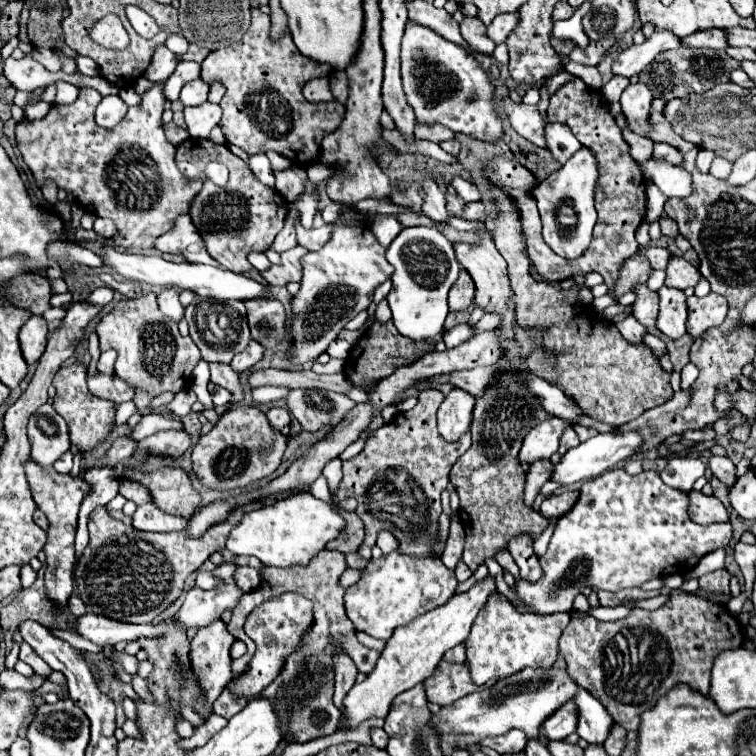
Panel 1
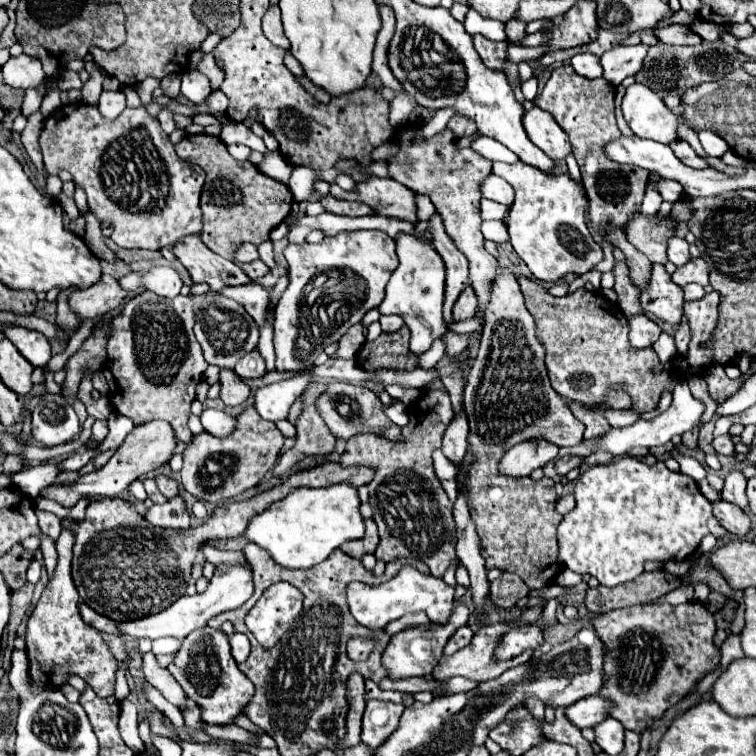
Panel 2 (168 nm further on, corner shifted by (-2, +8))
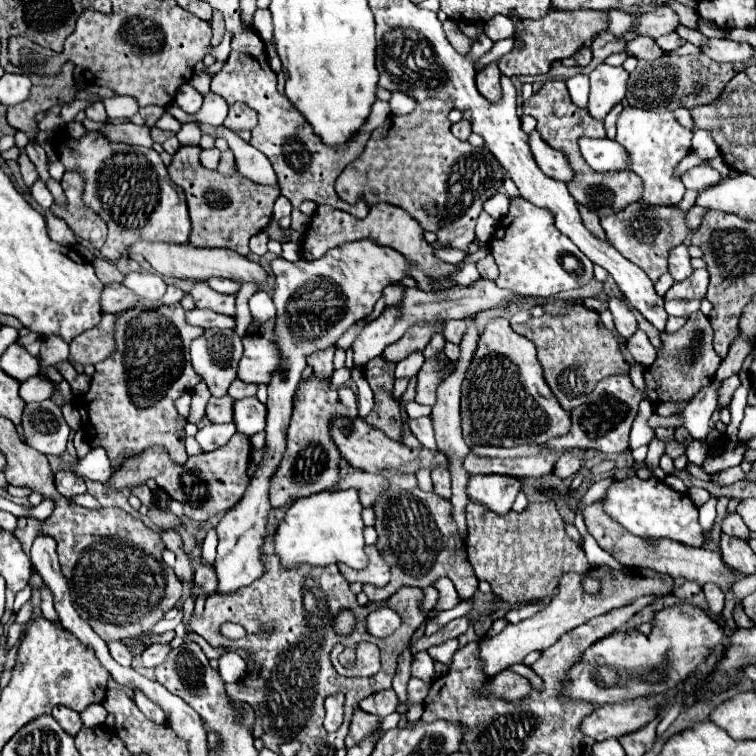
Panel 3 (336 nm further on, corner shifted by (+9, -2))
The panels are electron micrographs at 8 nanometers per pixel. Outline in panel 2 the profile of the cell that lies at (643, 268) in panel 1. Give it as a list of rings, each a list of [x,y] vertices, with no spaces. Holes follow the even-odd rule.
[[[637,212],[629,226],[625,226],[627,240],[651,262],[659,264],[667,262],[667,238],[673,236],[673,230],[675,222],[671,216],[661,222],[657,216],[643,216],[641,212]]]

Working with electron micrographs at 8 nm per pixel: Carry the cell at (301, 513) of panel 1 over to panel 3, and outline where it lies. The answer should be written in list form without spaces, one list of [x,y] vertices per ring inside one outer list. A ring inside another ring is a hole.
[[[354,488],[336,490],[336,492],[320,492],[316,496],[296,500],[286,518],[280,522],[274,536],[276,554],[282,564],[288,568],[300,564],[312,566],[328,566],[328,564],[346,564],[350,568],[362,570],[368,566],[368,556],[364,552],[364,522],[362,522],[362,504],[358,500],[358,492]]]

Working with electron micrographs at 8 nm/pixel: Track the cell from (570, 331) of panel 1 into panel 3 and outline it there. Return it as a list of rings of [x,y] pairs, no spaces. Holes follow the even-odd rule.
[[[584,306],[572,308],[568,316],[540,316],[530,318],[524,324],[516,324],[514,332],[534,342],[538,360],[544,368],[544,378],[558,398],[564,410],[574,410],[584,404],[592,388],[606,376],[612,374],[628,374],[630,366],[622,358],[618,348],[618,338],[612,334],[600,320],[600,314],[588,310]]]

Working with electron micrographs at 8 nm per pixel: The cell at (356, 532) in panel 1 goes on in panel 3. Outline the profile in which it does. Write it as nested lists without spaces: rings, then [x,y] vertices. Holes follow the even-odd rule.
[[[366,546],[368,548],[368,558],[370,564],[368,568],[356,572],[354,568],[348,568],[344,564],[340,564],[340,572],[348,582],[360,582],[360,584],[372,584],[372,586],[386,586],[390,582],[390,566],[384,562],[384,558],[380,556],[376,546]]]

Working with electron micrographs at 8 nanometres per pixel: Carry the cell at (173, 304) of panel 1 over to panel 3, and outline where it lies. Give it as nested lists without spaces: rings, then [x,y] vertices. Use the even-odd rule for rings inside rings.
[[[132,272],[122,282],[126,288],[140,296],[140,304],[148,308],[148,302],[158,302],[166,292],[166,282],[158,274],[150,272]]]

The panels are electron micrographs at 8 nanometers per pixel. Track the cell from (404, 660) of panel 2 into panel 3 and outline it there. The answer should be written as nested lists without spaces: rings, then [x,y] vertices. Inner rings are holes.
[[[418,652],[412,660],[412,676],[432,682],[434,680],[434,660],[428,656],[428,652]]]

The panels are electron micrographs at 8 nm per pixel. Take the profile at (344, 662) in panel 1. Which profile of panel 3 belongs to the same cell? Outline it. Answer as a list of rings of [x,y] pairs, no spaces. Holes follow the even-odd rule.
[[[356,710],[356,716],[352,718],[352,724],[350,724],[350,732],[346,736],[346,746],[350,748],[350,746],[360,744],[366,736],[376,734],[378,728],[380,728],[380,718],[378,716]]]

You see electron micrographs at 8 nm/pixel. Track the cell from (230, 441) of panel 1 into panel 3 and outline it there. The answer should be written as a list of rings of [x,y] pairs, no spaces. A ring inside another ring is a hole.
[[[234,434],[230,442],[214,452],[204,452],[198,456],[190,456],[188,462],[180,468],[180,464],[172,462],[168,452],[162,446],[148,446],[134,460],[128,460],[116,476],[106,482],[108,492],[120,492],[130,486],[142,486],[148,480],[154,480],[158,488],[162,488],[172,500],[184,506],[184,514],[190,520],[206,522],[216,514],[230,510],[246,492],[250,484],[250,476],[246,474],[250,462],[250,440]]]

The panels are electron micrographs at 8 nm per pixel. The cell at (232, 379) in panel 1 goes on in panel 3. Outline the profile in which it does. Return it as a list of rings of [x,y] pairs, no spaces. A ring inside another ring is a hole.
[[[230,396],[210,398],[206,406],[206,418],[214,424],[232,422],[232,398]]]

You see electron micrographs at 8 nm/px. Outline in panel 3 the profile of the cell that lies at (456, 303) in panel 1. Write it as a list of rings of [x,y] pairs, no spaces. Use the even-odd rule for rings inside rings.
[[[450,320],[444,326],[444,338],[452,344],[460,344],[462,336],[466,334],[466,322],[464,320]]]

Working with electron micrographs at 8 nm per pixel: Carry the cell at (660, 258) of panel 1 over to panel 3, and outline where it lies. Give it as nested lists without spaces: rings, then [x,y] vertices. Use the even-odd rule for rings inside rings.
[[[686,244],[676,246],[670,252],[670,274],[672,274],[672,278],[676,282],[680,282],[680,280],[686,280],[692,272],[694,272],[694,268],[690,264],[690,254],[688,254]]]

